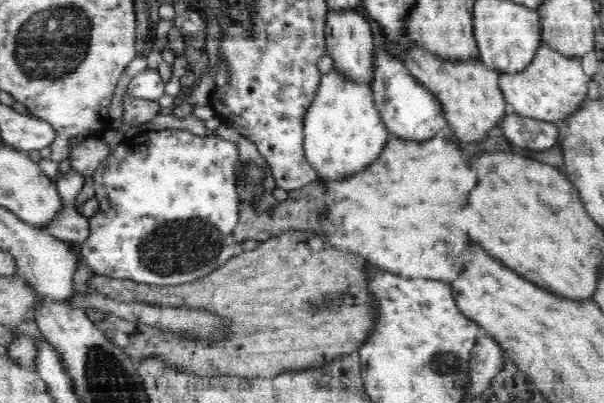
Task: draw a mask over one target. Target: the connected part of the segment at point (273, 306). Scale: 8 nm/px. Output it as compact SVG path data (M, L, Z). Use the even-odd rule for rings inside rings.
M292 232L284 233L282 236L274 237L260 243L253 251L238 252L231 257L222 267L199 280L180 285L156 286L135 283L135 281L121 280L110 275L106 276L106 287L104 281L98 279L98 274L90 276L90 292L106 293L104 297L124 301L124 303L148 303L148 305L162 305L162 307L192 307L192 309L204 309L208 313L220 315L220 319L226 323L226 333L222 341L214 343L196 343L188 341L180 335L168 335L156 327L138 325L126 319L118 319L114 315L108 315L108 325L98 325L101 333L106 335L108 341L114 341L116 335L124 333L128 335L128 345L124 347L124 353L132 357L136 363L148 357L158 357L168 365L178 367L184 373L202 375L204 379L220 377L231 379L232 377L276 377L280 373L298 371L314 366L321 366L331 362L344 354L357 351L372 331L375 324L377 309L376 303L371 295L364 297L364 281L360 281L360 273L352 269L352 261L364 261L356 257L354 253L344 253L340 249L334 249L322 235L315 232ZM310 241L320 241L322 249L312 251Z

